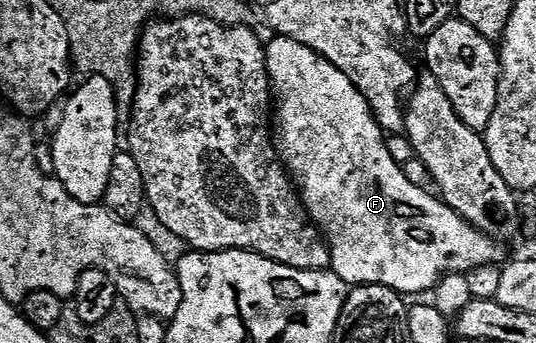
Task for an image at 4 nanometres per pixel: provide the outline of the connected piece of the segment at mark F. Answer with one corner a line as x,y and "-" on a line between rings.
274,36
272,40
273,42
270,40
265,46
265,62
271,82
271,97
275,102
275,125
276,128
277,125
281,128
281,137
279,133
279,156
294,186
299,190
299,196
305,205
306,211
309,212
310,219
321,230
328,244
329,254
333,260
332,272
337,273
339,279
345,281
346,286
382,285
402,295
425,292
425,294
428,294
436,289
442,277
448,277
451,273
464,275
470,273
472,269
478,269
484,265
496,265
502,260
500,258
502,246
498,242
494,241
492,237
483,235
475,227
471,227
471,223
462,219
450,205
446,205
441,200
440,196
434,195
432,192
429,194
427,190
420,189
405,174
408,172
402,166
397,165
395,159
391,159
386,134
373,117
371,107
365,102
363,95
359,95
355,83
351,83
351,79
347,79
347,75
343,75
343,71
339,71
334,65
327,63
327,59
323,59
318,53
311,51
311,47
303,47
303,43
295,43
295,39

